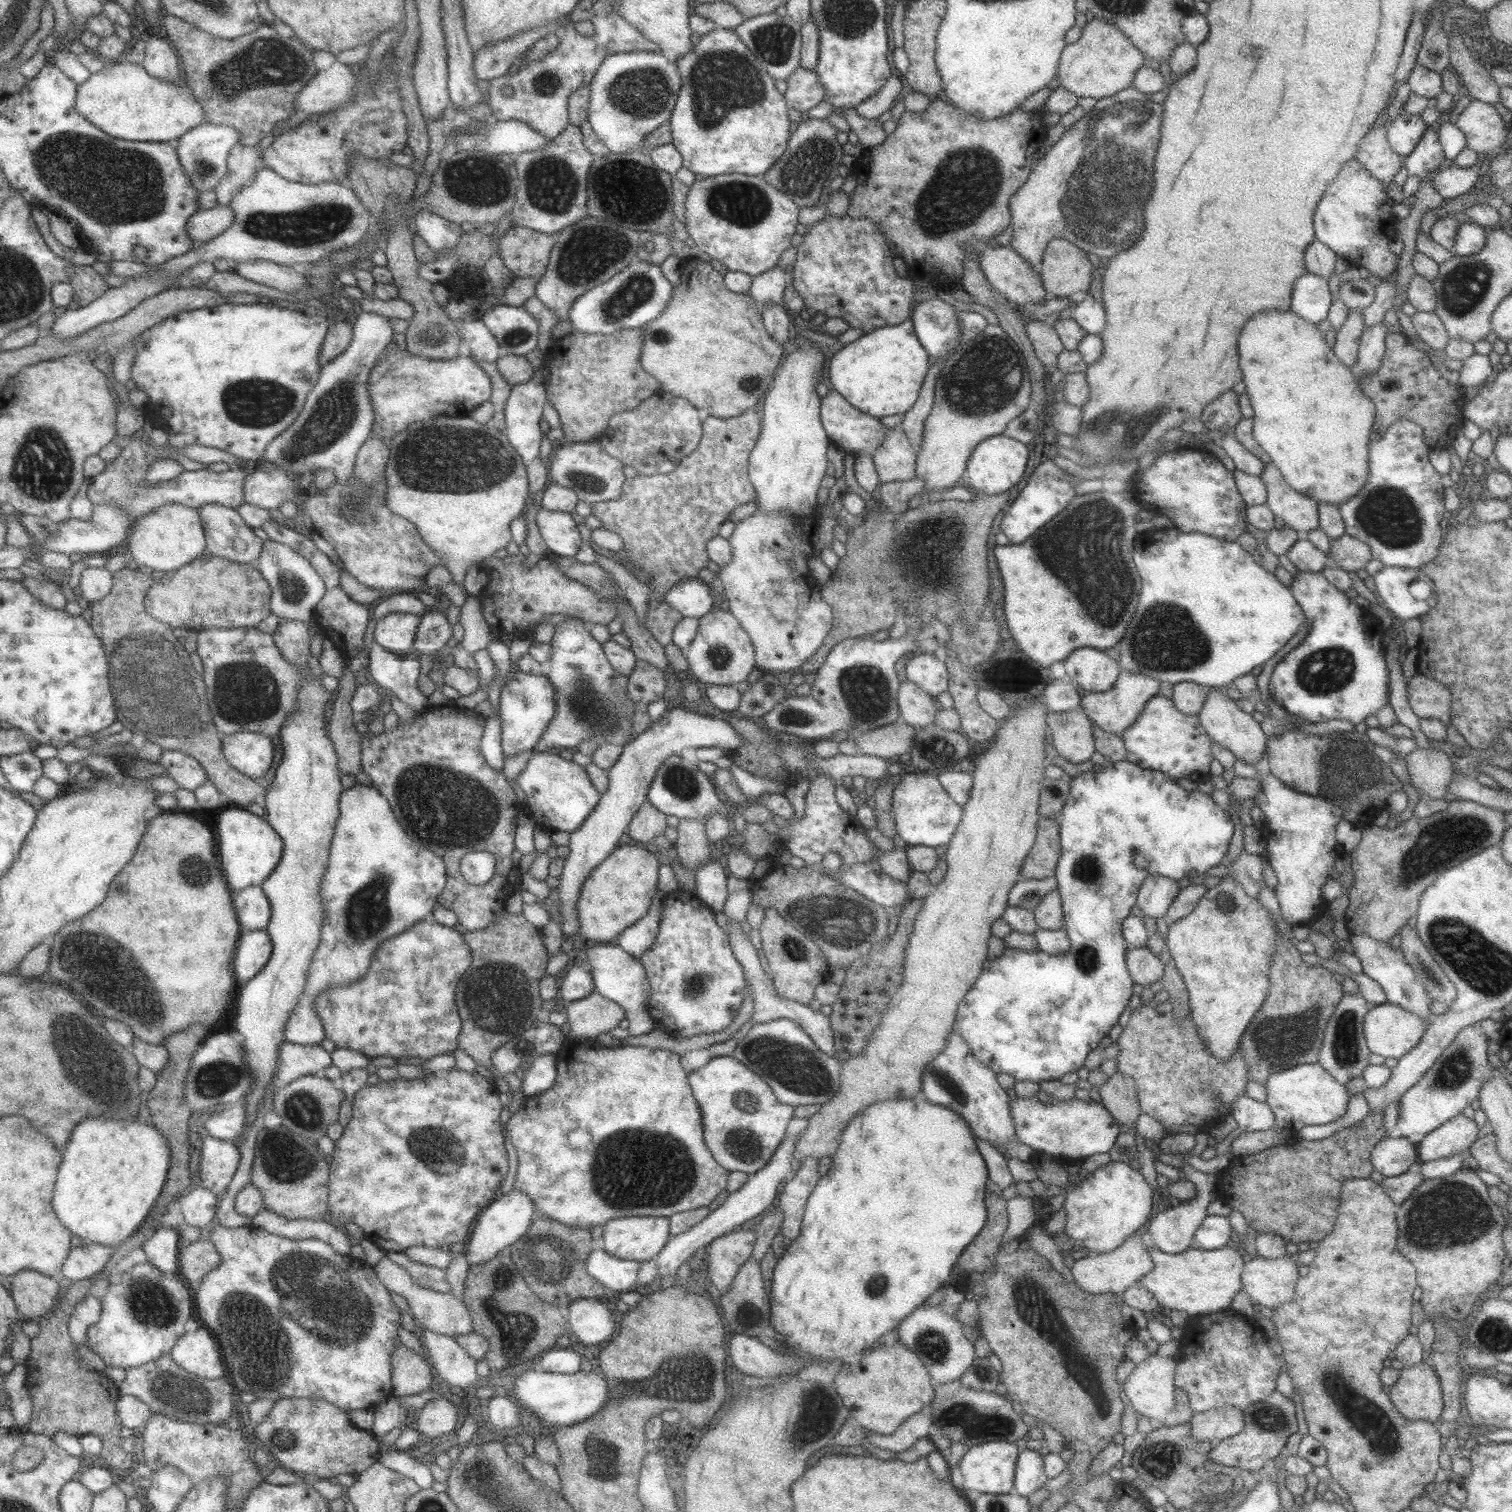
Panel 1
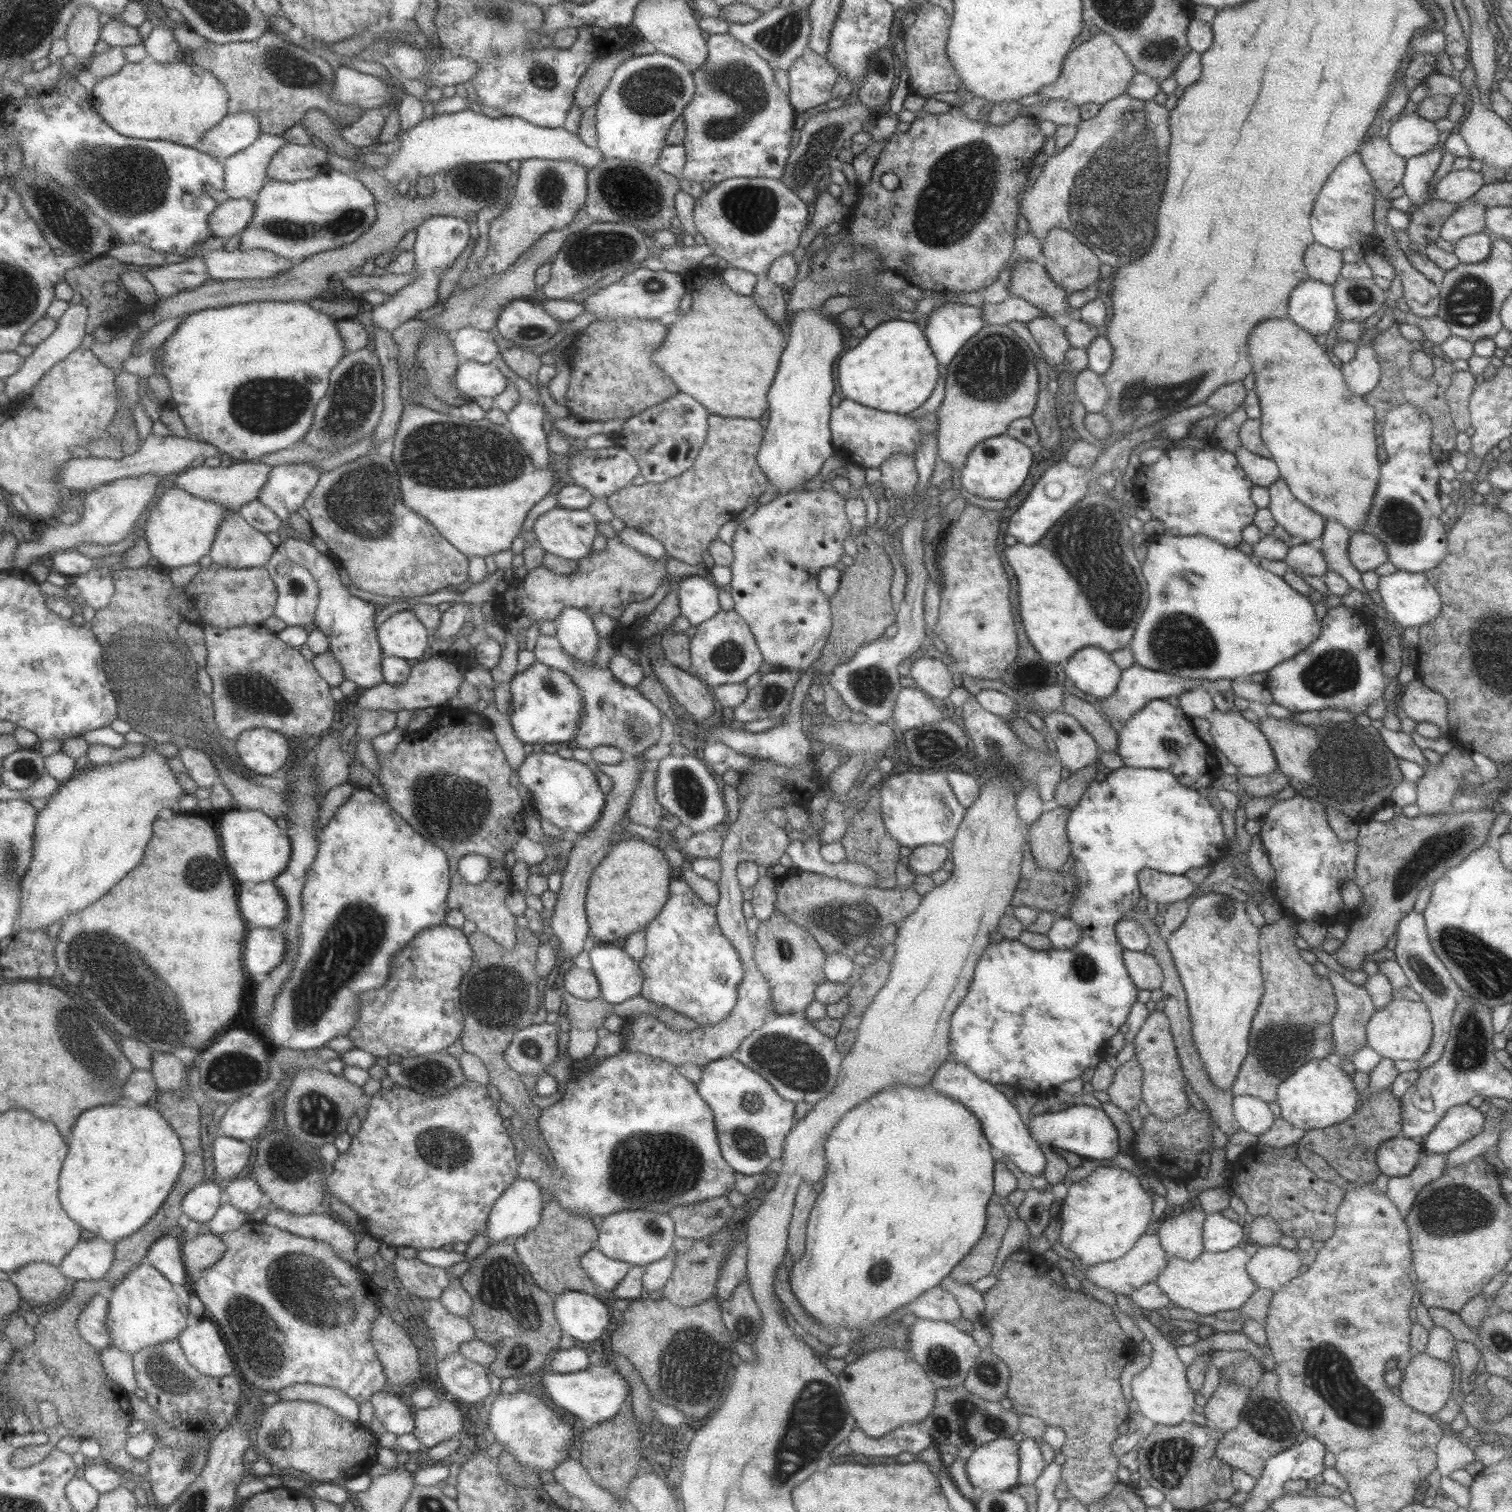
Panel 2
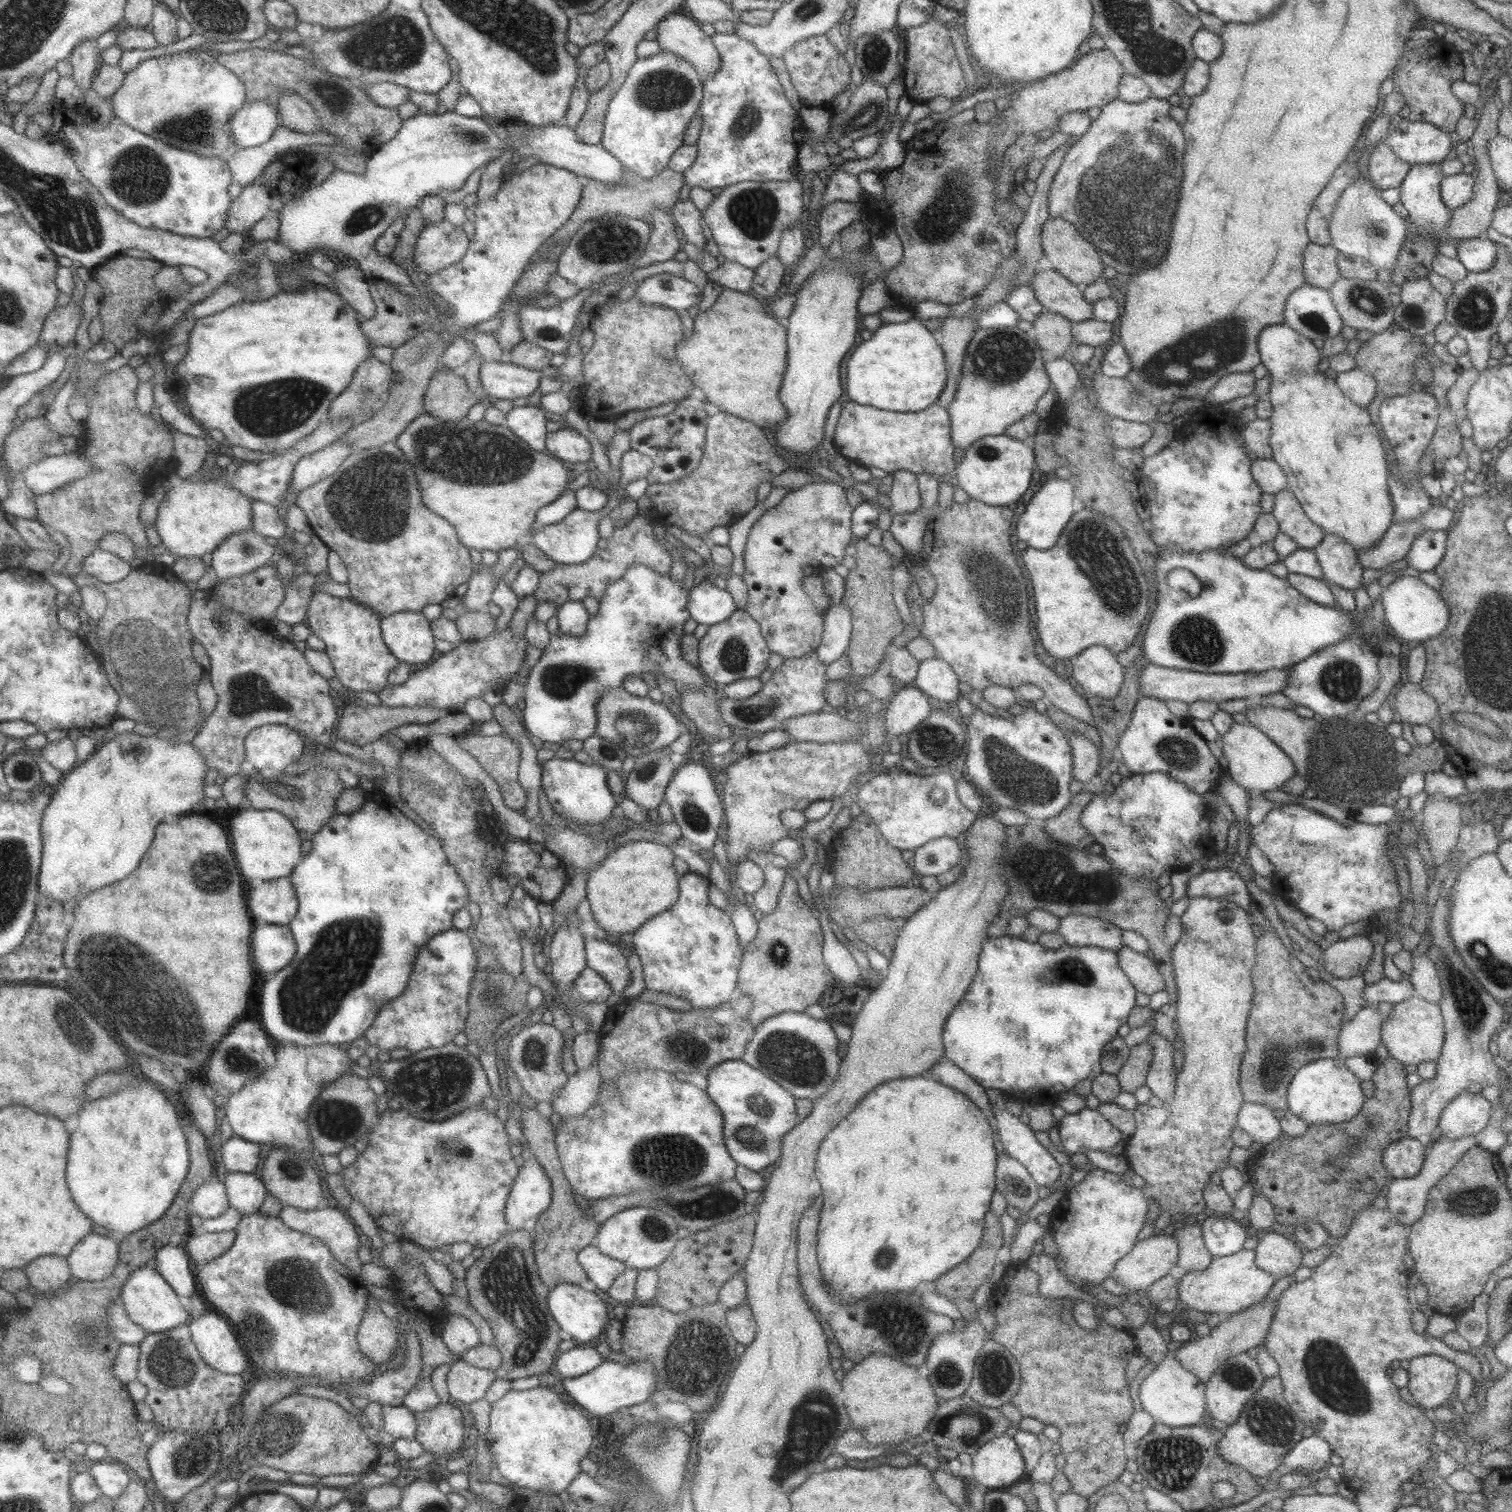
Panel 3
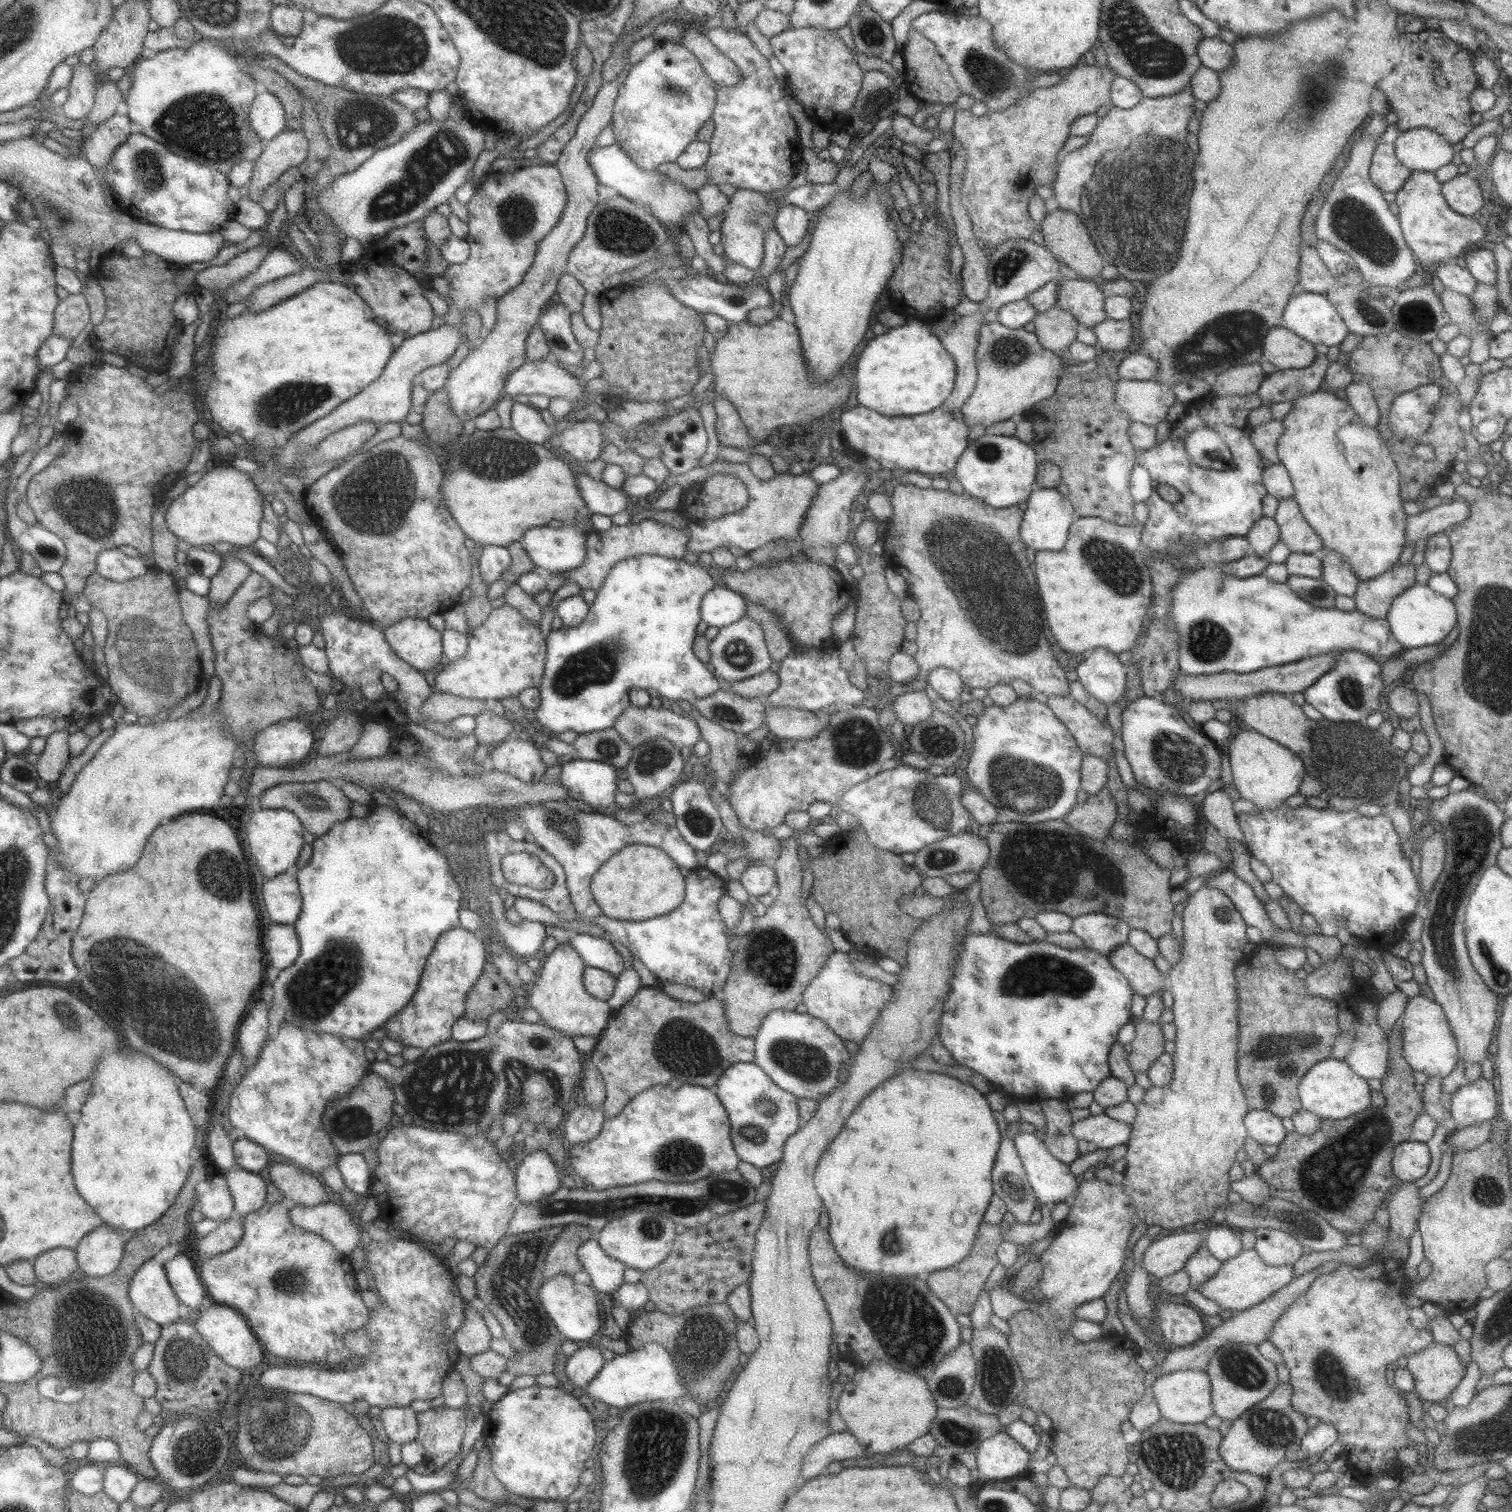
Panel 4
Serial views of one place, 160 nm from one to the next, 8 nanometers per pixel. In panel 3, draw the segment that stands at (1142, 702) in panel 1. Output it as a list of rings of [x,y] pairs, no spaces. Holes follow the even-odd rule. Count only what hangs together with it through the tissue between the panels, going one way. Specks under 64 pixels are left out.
[[[1149,664],[1142,668],[1137,680],[1140,684],[1140,697],[1153,697],[1162,701],[1175,700],[1188,705],[1200,700],[1212,700],[1212,702],[1220,704],[1238,698],[1253,701],[1270,696],[1274,692],[1282,692],[1282,688],[1287,683],[1287,669],[1236,674],[1210,674]]]

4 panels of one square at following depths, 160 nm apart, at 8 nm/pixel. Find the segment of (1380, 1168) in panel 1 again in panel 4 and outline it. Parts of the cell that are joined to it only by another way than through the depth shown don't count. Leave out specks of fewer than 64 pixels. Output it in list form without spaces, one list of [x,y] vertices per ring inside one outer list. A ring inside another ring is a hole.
[[[1401,1142],[1394,1149],[1391,1164],[1394,1177],[1414,1183],[1423,1178],[1431,1166],[1429,1146],[1425,1142]]]

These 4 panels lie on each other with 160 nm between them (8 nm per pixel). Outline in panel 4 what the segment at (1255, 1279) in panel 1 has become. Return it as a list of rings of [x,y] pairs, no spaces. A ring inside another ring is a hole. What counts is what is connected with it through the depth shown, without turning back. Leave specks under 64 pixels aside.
[[[1256,1227],[1251,1232],[1256,1235],[1256,1253],[1268,1266],[1293,1266],[1305,1252],[1288,1232],[1268,1227]]]

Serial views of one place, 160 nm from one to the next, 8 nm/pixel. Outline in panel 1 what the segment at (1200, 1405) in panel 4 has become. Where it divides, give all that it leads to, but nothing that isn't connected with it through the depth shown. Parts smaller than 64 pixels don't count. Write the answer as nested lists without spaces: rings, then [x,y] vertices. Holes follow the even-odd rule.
[[[1158,1354],[1150,1355],[1146,1360],[1136,1364],[1135,1369],[1124,1381],[1122,1388],[1131,1400],[1133,1408],[1139,1416],[1146,1416],[1150,1425],[1157,1429],[1165,1426],[1165,1420],[1171,1411],[1175,1410],[1175,1358],[1164,1358]]]

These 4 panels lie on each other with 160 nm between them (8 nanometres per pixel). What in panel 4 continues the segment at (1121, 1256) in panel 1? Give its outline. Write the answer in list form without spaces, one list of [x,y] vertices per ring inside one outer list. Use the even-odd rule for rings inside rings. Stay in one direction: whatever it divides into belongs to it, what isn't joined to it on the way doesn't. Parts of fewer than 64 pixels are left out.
[[[1189,1229],[1184,1233],[1170,1234],[1150,1244],[1143,1254],[1141,1266],[1159,1280],[1182,1270],[1186,1261],[1202,1246],[1206,1246],[1205,1234]]]

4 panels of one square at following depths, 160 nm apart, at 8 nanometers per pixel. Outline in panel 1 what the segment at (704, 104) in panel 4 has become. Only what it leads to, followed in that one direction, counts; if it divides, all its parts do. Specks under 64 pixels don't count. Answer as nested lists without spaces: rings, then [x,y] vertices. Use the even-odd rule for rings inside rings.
[[[620,51],[608,55],[589,82],[587,120],[612,153],[641,152],[644,137],[669,120],[681,82],[676,63],[666,59],[661,52]]]

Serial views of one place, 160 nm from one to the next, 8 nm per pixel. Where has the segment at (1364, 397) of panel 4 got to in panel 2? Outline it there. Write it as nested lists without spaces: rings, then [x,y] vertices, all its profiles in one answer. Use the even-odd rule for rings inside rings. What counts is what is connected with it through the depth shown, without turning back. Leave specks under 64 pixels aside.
[[[1358,343],[1356,358],[1344,363],[1341,369],[1348,388],[1360,397],[1376,388],[1381,379],[1381,365],[1372,343]]]

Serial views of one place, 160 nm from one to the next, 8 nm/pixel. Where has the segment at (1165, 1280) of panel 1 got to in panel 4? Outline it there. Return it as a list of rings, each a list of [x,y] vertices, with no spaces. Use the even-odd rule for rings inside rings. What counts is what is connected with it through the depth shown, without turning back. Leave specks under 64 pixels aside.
[[[1255,1248],[1244,1250],[1238,1256],[1225,1260],[1218,1272],[1211,1276],[1208,1281],[1203,1282],[1197,1291],[1213,1300],[1220,1309],[1226,1309],[1234,1313],[1243,1309],[1252,1308],[1260,1304],[1274,1292],[1286,1286],[1293,1278],[1293,1266],[1268,1266],[1256,1253]]]

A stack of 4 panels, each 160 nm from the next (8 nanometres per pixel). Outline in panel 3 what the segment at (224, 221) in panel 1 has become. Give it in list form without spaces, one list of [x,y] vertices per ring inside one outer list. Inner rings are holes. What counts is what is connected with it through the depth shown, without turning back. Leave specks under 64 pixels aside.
[[[260,184],[246,186],[243,193],[235,199],[228,229],[232,233],[242,233],[253,229],[260,220],[264,220],[277,207],[277,196],[269,186]]]

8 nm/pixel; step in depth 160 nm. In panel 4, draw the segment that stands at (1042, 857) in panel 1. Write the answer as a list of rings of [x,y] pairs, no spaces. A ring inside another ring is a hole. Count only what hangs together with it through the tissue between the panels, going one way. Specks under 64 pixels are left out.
[[[1104,787],[1096,794],[1089,794],[1084,803],[1074,805],[1063,820],[1084,837],[1106,841],[1116,817],[1116,802]]]

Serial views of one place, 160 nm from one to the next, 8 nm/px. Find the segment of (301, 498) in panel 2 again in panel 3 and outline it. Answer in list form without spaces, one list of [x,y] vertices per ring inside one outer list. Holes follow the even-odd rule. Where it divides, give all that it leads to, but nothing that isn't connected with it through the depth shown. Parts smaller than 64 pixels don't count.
[[[338,441],[335,444],[326,447],[324,450],[315,452],[314,454],[305,456],[298,462],[293,474],[292,490],[288,492],[288,496],[292,493],[302,494],[310,486],[314,486],[323,480],[326,480],[329,476],[335,475],[338,469],[344,464],[344,461],[354,453],[355,448],[349,442]]]

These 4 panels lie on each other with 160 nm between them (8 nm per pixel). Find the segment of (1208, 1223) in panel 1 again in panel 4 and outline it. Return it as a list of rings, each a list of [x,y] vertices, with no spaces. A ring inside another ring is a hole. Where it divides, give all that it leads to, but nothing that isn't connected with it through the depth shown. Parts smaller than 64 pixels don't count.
[[[1228,1224],[1212,1226],[1206,1236],[1206,1247],[1219,1261],[1234,1258],[1243,1252],[1242,1231]]]

